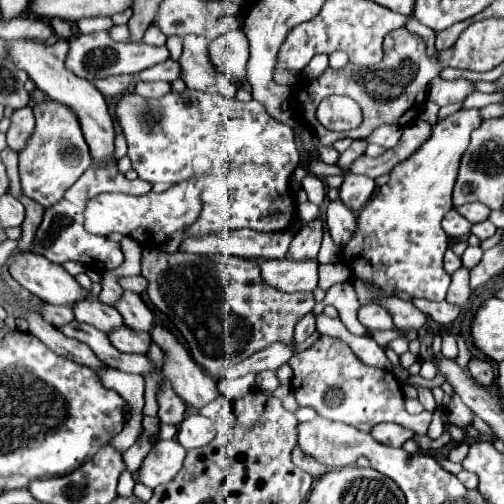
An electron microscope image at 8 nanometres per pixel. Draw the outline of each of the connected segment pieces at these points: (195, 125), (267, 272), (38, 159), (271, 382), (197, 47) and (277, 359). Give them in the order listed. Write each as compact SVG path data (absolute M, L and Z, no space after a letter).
M187 90L183 94L169 92L159 100L145 100L137 98L137 94L125 94L117 104L117 118L121 130L127 138L129 158L133 162L133 170L139 174L141 180L157 184L169 182L174 185L187 182L189 178L213 176L216 183L207 187L200 195L202 202L201 214L197 222L183 232L183 240L187 238L205 238L213 232L221 232L225 228L251 228L257 232L283 232L289 230L297 220L297 200L291 192L291 174L299 162L299 148L295 140L293 128L273 120L265 106L257 100L237 102L227 100L227 120L223 122L217 96L205 92Z
M281 258L277 262L259 262L263 284L279 292L311 292L317 288L317 260L293 262Z
M45 100L33 106L37 124L27 148L19 154L19 176L27 198L39 202L43 208L53 206L63 194L81 178L91 164L89 146L83 138L77 116L59 102Z
M263 372L263 374L259 374L257 376L257 388L259 390L263 390L263 392L275 392L277 390L277 386L279 386L279 382L277 382L277 378L275 378L275 372Z
M185 36L183 44L185 44L187 50L191 50L193 54L197 54L197 52L201 52L201 50L205 48L207 42L205 42L205 38L201 38L201 36Z
M295 342L291 346L283 346L283 344L273 344L257 354L253 354L251 358L229 366L225 378L239 378L245 374L259 374L263 370L277 370L281 364L285 364L291 356L295 354Z

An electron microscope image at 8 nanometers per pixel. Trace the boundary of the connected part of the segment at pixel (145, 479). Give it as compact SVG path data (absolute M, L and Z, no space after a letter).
M175 438L159 440L139 468L139 482L149 488L171 482L181 472L185 456L187 450Z

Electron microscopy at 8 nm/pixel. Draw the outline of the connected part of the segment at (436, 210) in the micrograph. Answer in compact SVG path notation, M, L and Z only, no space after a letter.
M477 108L447 116L435 124L429 142L413 158L391 170L389 182L359 212L357 228L345 244L343 262L351 278L377 286L381 298L395 296L395 292L409 292L417 298L445 300L451 276L443 268L447 234L441 228L441 220L453 208L451 190L457 178L457 166L469 146L471 132L479 124Z

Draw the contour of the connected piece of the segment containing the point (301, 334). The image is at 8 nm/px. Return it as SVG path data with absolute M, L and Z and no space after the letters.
M307 314L307 318L301 318L301 322L297 322L297 326L295 326L297 344L303 344L313 332L315 332L315 316Z

